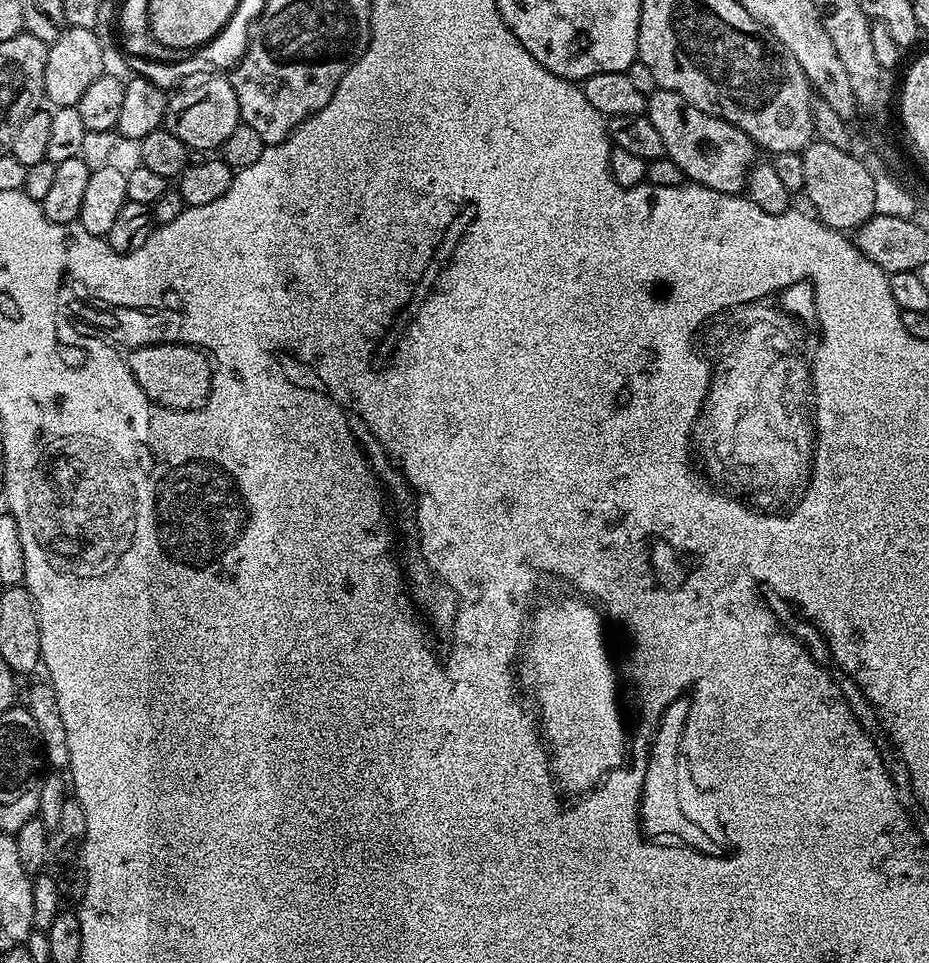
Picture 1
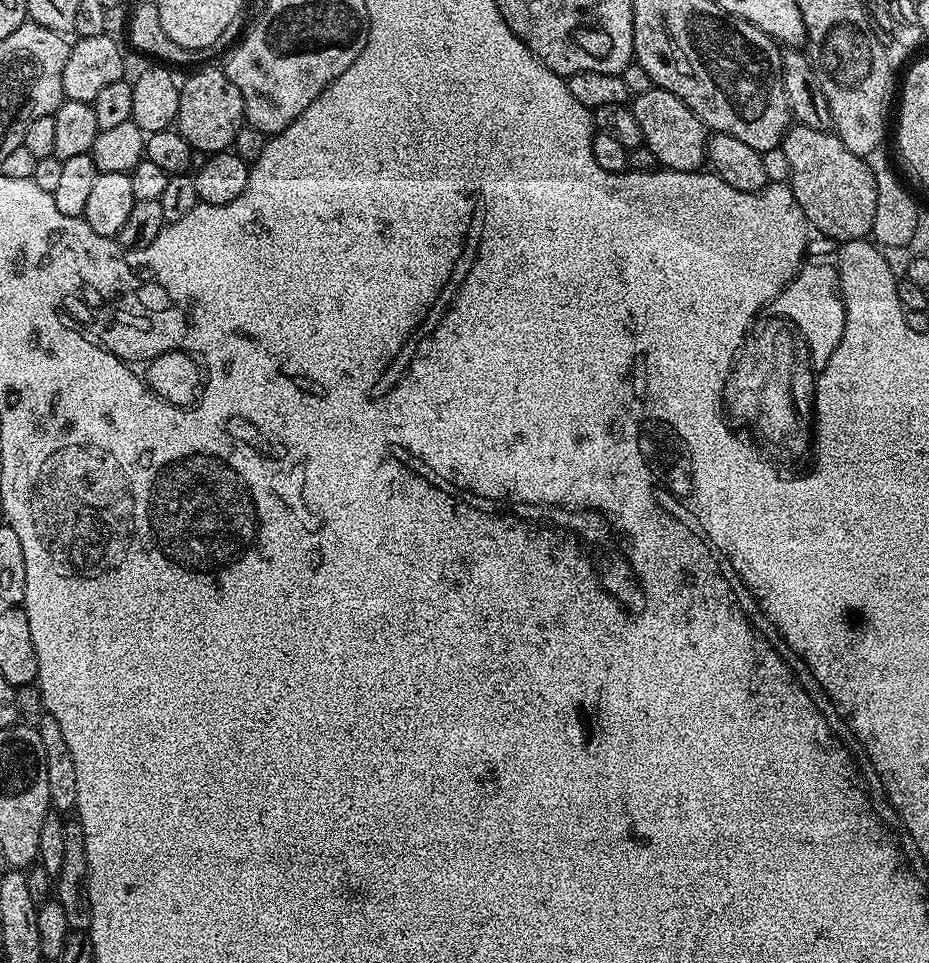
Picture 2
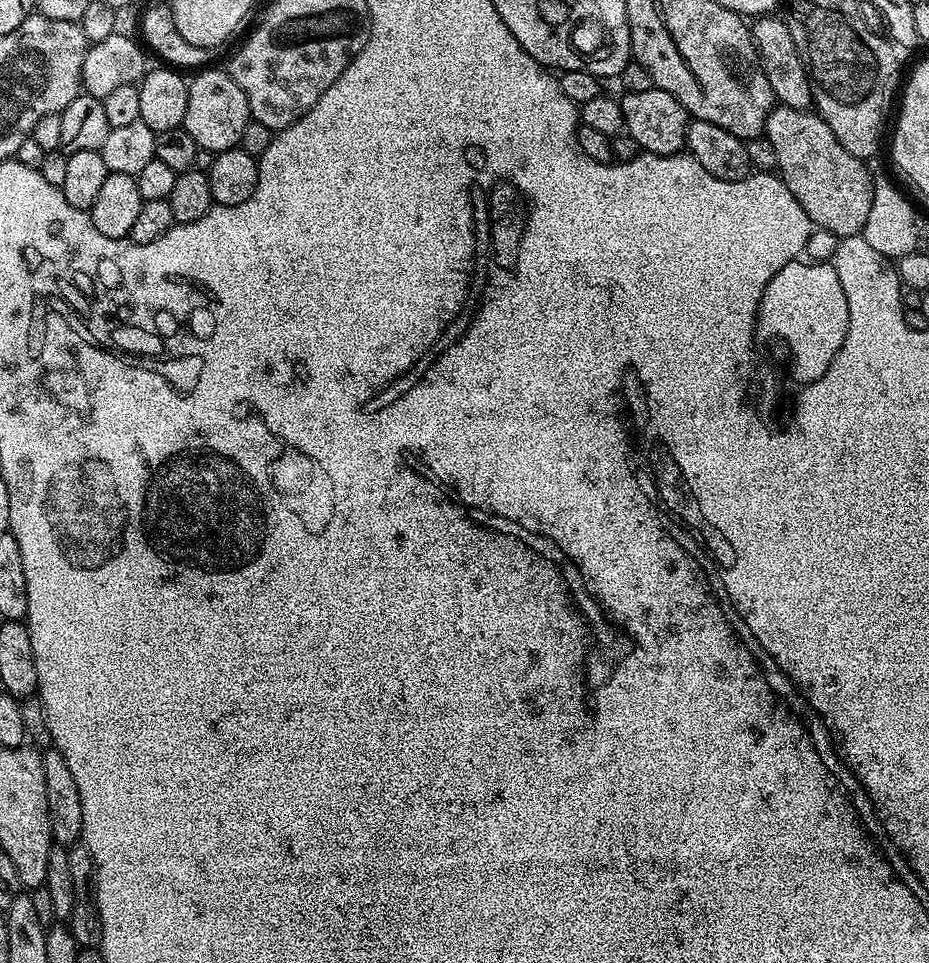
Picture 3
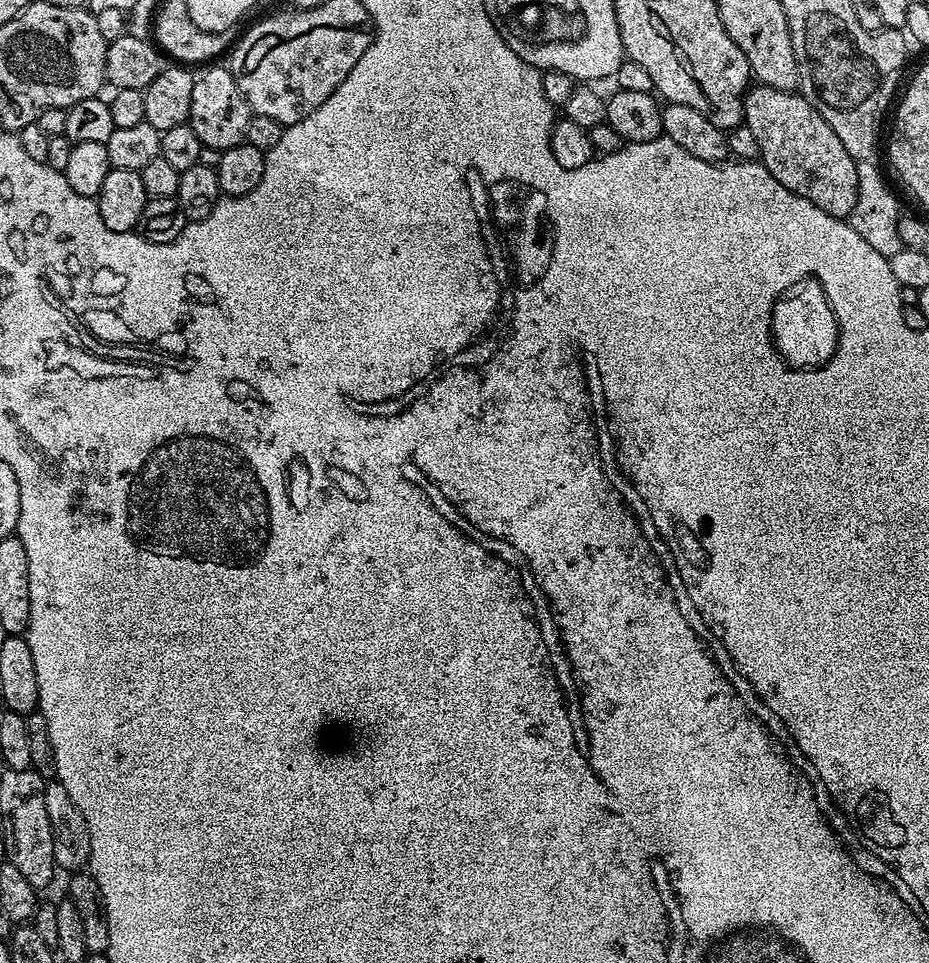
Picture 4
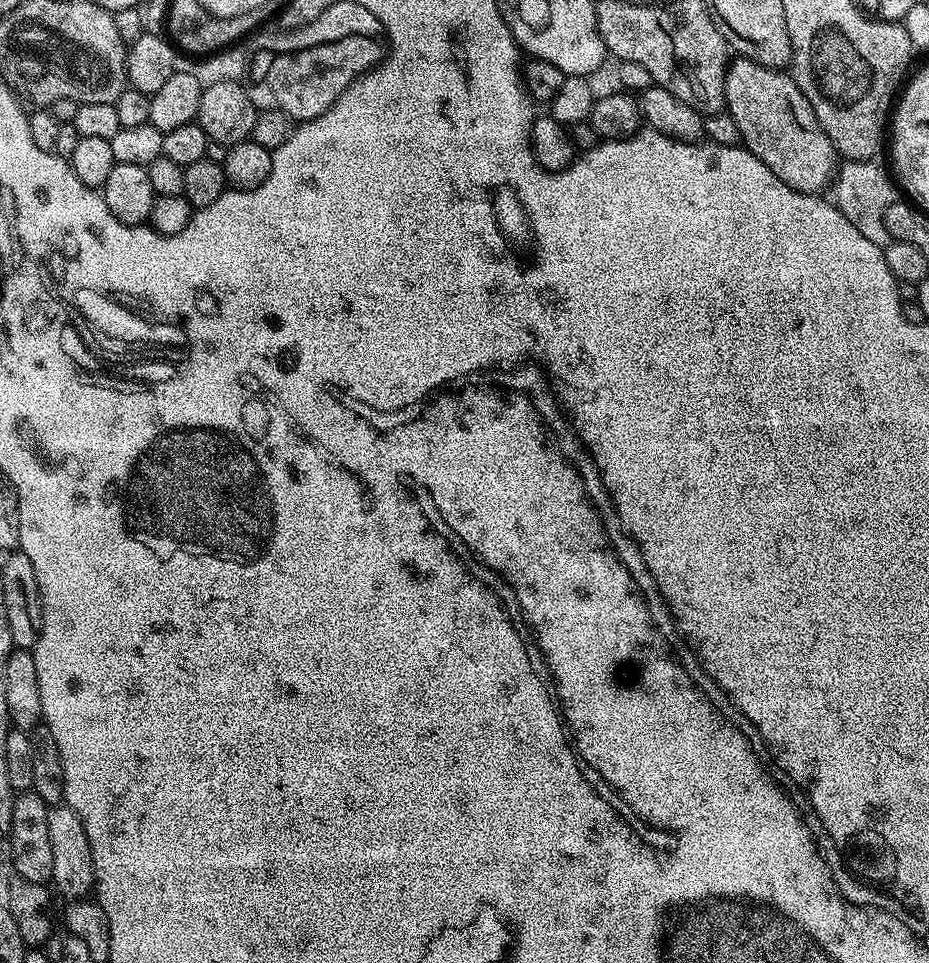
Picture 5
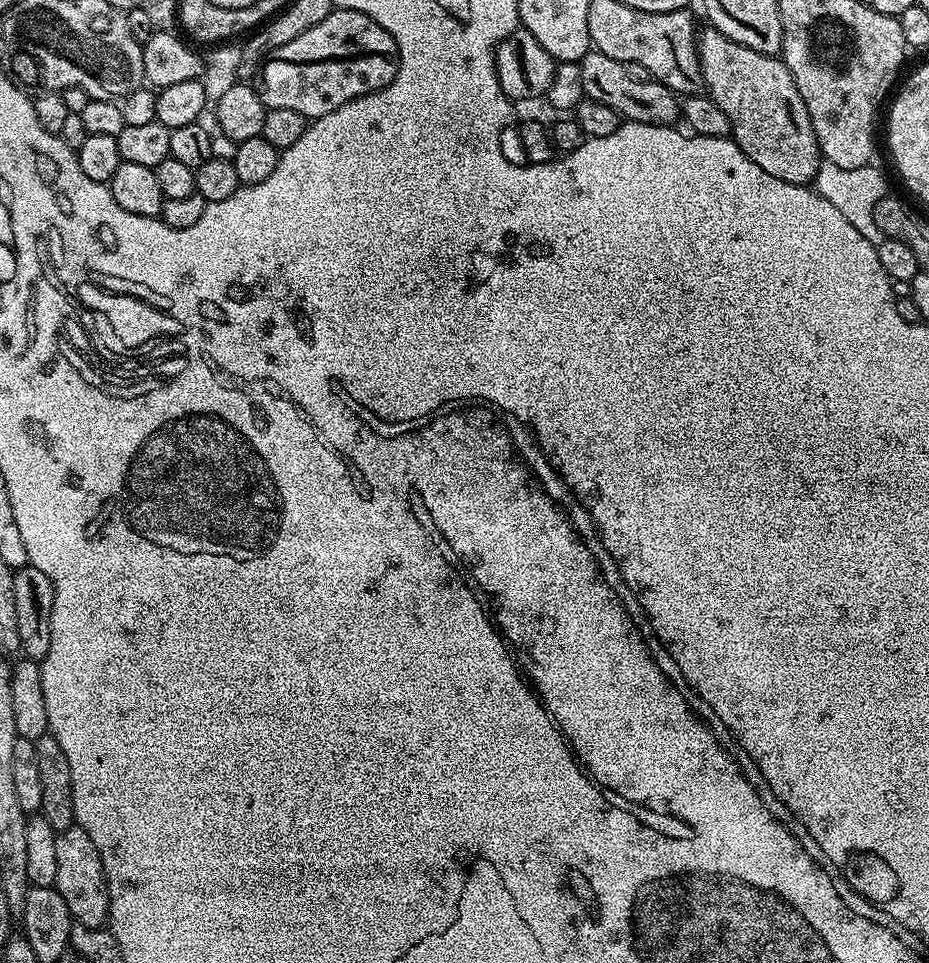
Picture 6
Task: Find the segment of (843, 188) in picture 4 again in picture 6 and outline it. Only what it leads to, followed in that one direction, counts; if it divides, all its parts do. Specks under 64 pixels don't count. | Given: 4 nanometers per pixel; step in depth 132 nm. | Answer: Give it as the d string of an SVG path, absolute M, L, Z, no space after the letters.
M714 27L705 29L699 33L696 45L704 87L707 95L722 106L726 118L730 118L731 139L766 174L774 174L782 182L811 185L822 163L820 147L806 102L802 102L802 94L798 94L798 86L794 86L794 78L783 59L750 50L750 46L726 38Z

